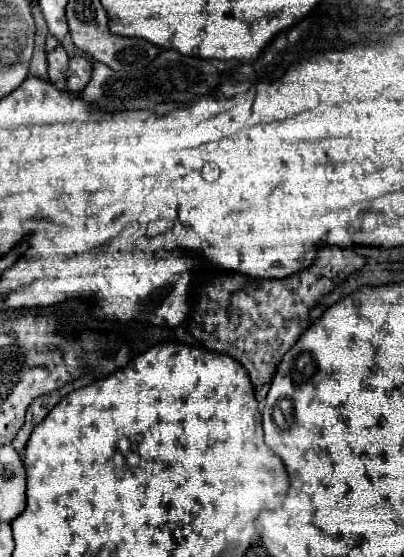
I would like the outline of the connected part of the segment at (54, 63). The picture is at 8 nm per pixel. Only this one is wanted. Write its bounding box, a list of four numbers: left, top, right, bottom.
[48,46,68,86]

